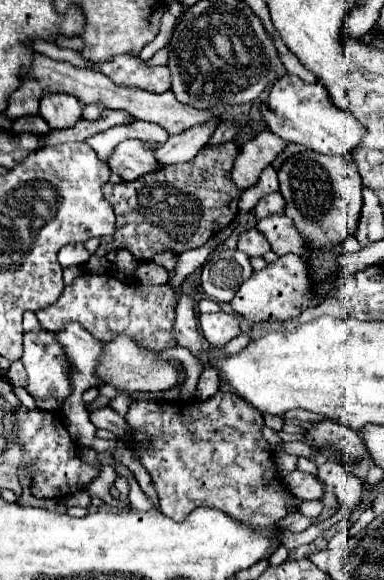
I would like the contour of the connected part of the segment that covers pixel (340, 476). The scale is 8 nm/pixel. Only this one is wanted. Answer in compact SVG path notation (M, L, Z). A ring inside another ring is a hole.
M327 460L327 462L319 464L317 478L325 486L331 486L335 490L339 502L341 502L339 512L329 520L333 520L333 524L345 522L359 504L361 480L357 476L353 476L351 472L347 472L347 468L345 468L345 464L341 460Z

